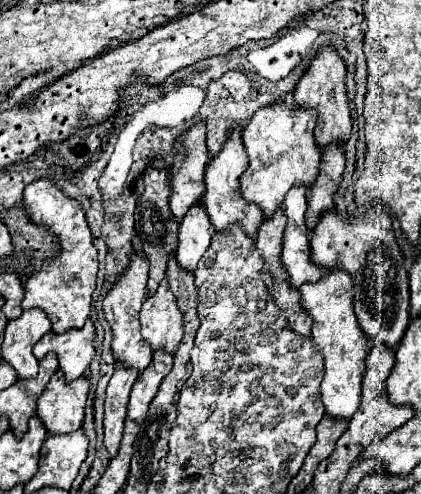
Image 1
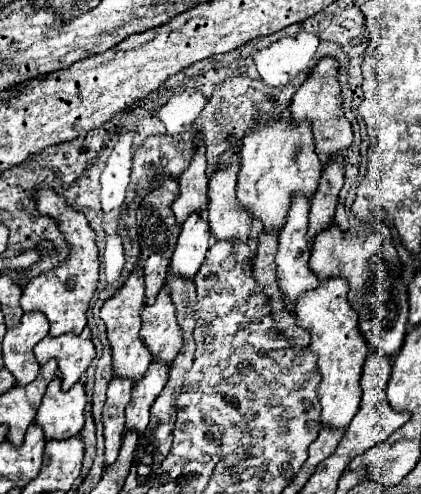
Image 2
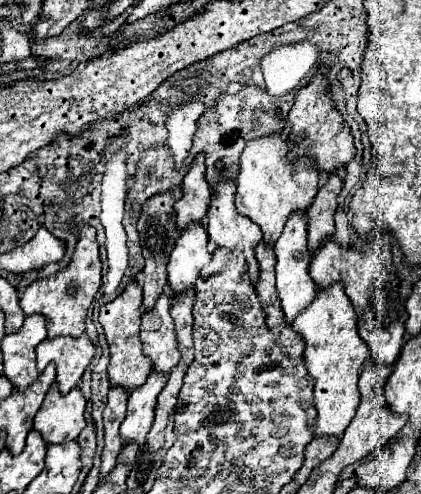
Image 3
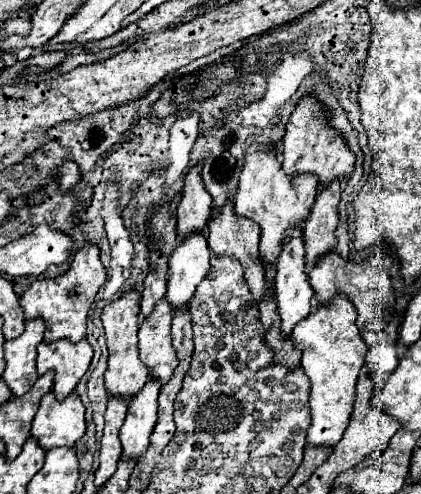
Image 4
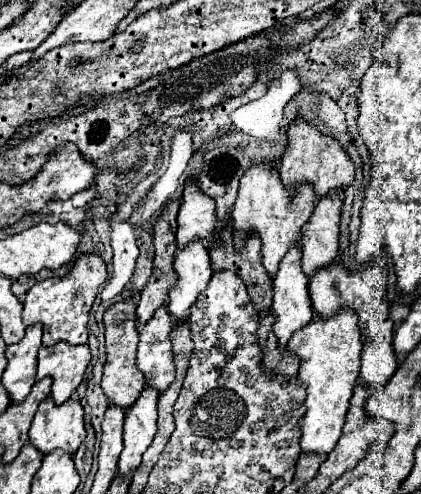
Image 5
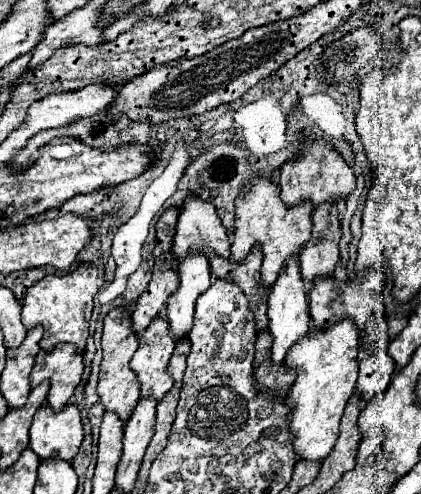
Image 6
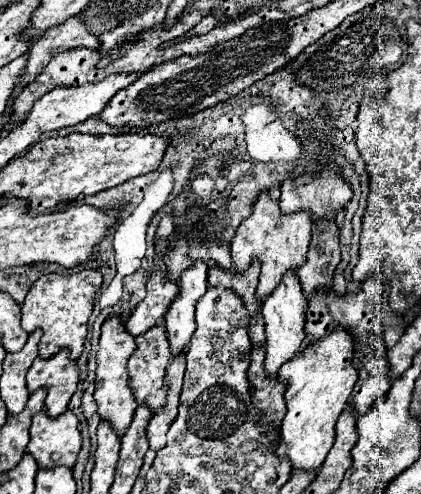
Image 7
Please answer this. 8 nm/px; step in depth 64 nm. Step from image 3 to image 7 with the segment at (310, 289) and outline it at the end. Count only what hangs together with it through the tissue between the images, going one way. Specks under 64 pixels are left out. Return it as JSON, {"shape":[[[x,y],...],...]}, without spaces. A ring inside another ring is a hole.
{"shape":[[[288,272],[284,280],[278,284],[278,288],[268,296],[268,300],[262,304],[262,316],[266,322],[266,360],[264,360],[264,370],[268,378],[274,378],[280,366],[288,360],[292,360],[304,342],[304,312],[306,312],[308,300],[300,292],[300,282],[296,280],[294,272]]]}

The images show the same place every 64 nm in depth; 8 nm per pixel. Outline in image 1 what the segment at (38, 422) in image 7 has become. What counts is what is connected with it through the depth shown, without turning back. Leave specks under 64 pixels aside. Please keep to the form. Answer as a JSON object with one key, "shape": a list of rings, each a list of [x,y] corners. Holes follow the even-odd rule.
{"shape":[[[58,370],[46,390],[42,392],[40,400],[38,400],[38,418],[42,420],[44,428],[48,430],[48,434],[70,434],[70,432],[76,432],[82,422],[84,422],[84,406],[86,406],[86,396],[88,396],[88,378],[80,378],[80,380],[74,380],[72,384],[66,384],[64,382],[64,374]]]}

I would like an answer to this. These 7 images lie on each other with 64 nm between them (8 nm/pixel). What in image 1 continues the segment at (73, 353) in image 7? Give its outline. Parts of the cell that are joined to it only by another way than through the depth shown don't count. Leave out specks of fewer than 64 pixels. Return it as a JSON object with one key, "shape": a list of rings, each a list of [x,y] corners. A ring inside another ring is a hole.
{"shape":[[[44,178],[26,186],[24,204],[28,216],[34,222],[46,224],[58,236],[62,254],[56,260],[46,262],[42,270],[34,272],[28,278],[22,308],[44,310],[52,322],[52,332],[56,334],[82,328],[90,316],[90,300],[96,288],[96,274],[98,274],[98,250],[92,244],[92,232],[88,228],[86,216],[76,200],[68,198],[60,188],[56,188],[50,180]]]}

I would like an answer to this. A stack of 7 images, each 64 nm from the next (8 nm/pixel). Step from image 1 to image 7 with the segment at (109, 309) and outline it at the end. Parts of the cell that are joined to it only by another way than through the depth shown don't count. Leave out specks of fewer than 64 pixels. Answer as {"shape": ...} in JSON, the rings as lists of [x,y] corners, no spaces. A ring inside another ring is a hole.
{"shape":[[[110,316],[104,324],[102,324],[102,334],[100,334],[100,342],[98,342],[98,352],[96,352],[96,392],[94,392],[94,400],[98,406],[98,414],[102,420],[108,420],[108,424],[112,426],[112,430],[120,436],[124,436],[124,432],[128,430],[132,416],[138,408],[132,390],[128,388],[128,370],[126,370],[126,362],[132,356],[136,348],[136,342],[132,336],[128,336],[128,332],[124,332],[124,322],[118,316]]]}

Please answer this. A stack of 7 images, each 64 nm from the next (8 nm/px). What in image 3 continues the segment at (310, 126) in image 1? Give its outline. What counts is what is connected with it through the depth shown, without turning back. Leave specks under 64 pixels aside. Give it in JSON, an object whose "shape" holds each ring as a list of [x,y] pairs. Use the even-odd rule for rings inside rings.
{"shape":[[[272,134],[250,140],[240,156],[240,174],[236,178],[236,210],[262,228],[266,246],[276,244],[288,216],[296,210],[306,210],[318,192],[320,174],[316,168],[308,168],[306,164],[288,164],[284,160],[284,152],[288,152],[286,138],[288,136],[284,134]]]}

